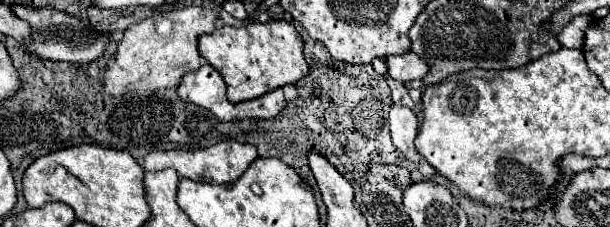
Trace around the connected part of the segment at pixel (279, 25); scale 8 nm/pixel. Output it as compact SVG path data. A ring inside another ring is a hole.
M269 20L265 24L247 24L241 28L223 26L199 38L199 54L211 64L227 84L229 102L259 98L275 88L301 80L309 64L303 54L303 38L287 20Z

